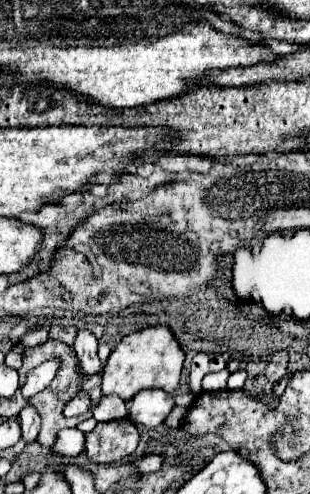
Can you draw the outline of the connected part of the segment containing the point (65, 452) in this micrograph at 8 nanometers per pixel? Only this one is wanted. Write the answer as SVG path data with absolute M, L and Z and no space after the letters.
M62 429L56 435L52 453L62 457L78 457L80 453L84 453L84 433L80 433L78 429Z

